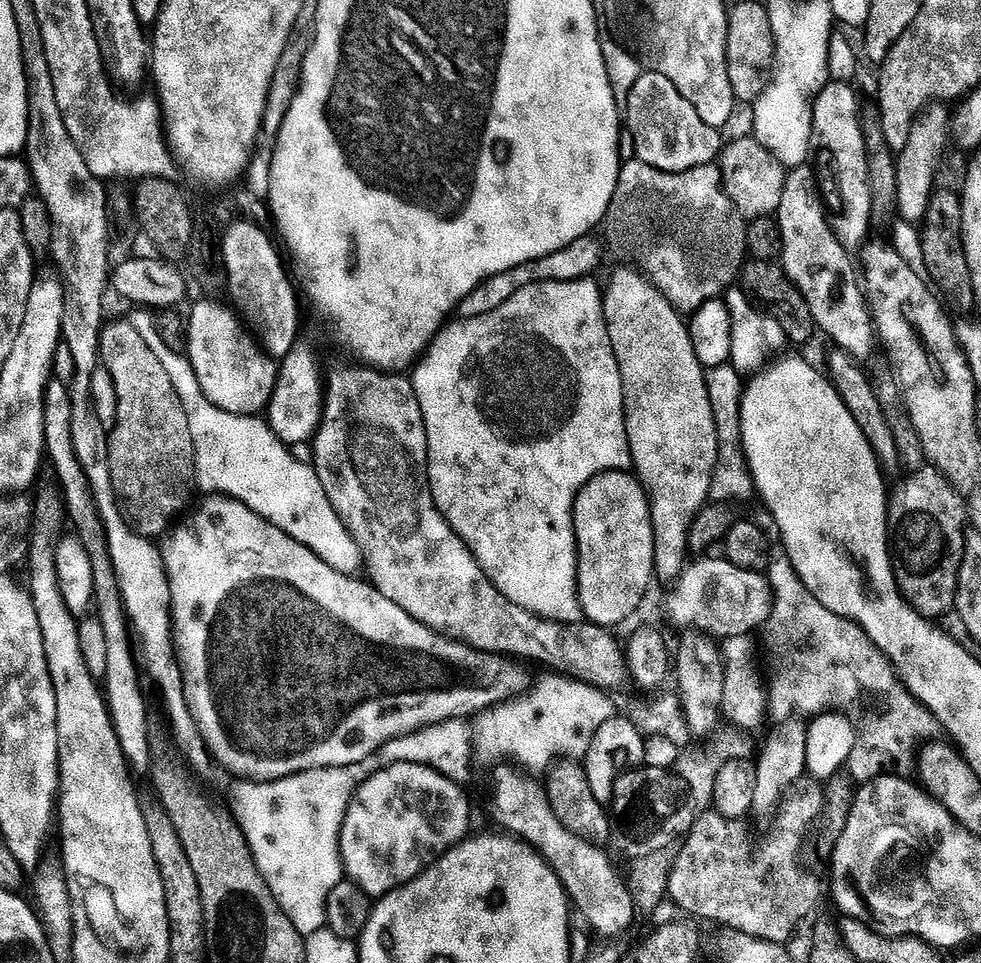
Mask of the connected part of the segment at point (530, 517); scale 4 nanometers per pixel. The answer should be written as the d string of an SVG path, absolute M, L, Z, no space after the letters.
M543 280L540 284L525 284L511 294L509 300L497 308L472 316L469 320L445 323L432 337L432 343L419 357L411 373L412 392L420 407L420 423L424 432L424 444L428 447L428 484L432 487L432 498L444 515L444 520L456 531L455 535L464 543L477 566L484 573L489 585L496 588L505 600L522 606L527 612L555 620L561 614L560 600L552 579L556 576L556 520L552 511L560 504L564 492L577 489L581 482L600 472L619 472L631 467L628 439L624 434L624 402L620 394L620 375L616 359L608 347L604 321L598 306L583 288L580 280Z

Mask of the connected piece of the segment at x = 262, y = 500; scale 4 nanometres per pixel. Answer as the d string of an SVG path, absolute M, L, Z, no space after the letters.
M183 355L168 360L172 376L176 376L174 390L184 407L194 453L194 480L208 491L238 502L246 502L262 518L271 516L296 516L300 520L300 545L318 555L324 544L353 544L355 539L340 521L324 492L322 482L316 477L311 463L299 460L275 435L271 427L256 416L230 416L213 410L212 403L204 397L192 365Z

